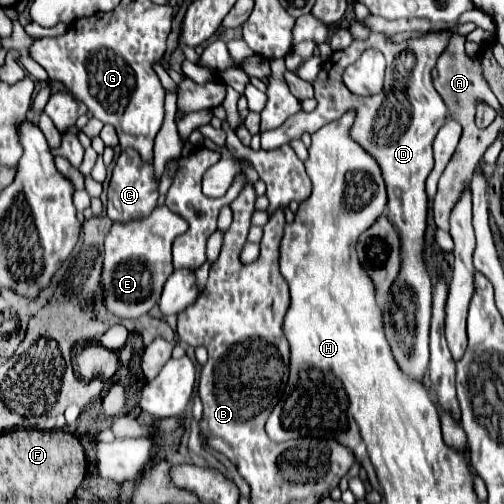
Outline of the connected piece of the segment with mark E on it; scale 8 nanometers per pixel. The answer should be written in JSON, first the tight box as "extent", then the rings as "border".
{"extent":[101,205,187,319],"border":[[[165,205],[155,207],[143,221],[115,223],[105,237],[105,257],[101,271],[103,303],[107,311],[123,319],[139,319],[159,301],[167,277],[173,273],[171,243],[187,231],[187,221]]]}

